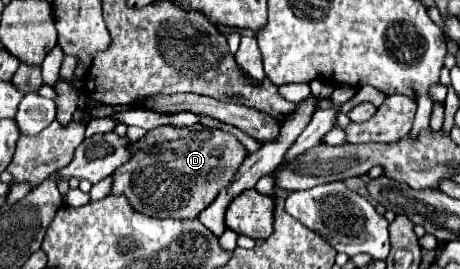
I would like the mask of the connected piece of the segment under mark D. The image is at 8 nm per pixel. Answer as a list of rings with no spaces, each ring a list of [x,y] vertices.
[[[202,124],[194,128],[154,128],[134,142],[132,150],[132,160],[112,174],[112,194],[128,196],[130,204],[146,216],[178,220],[198,218],[198,214],[214,202],[218,192],[232,182],[248,154],[234,134]]]

